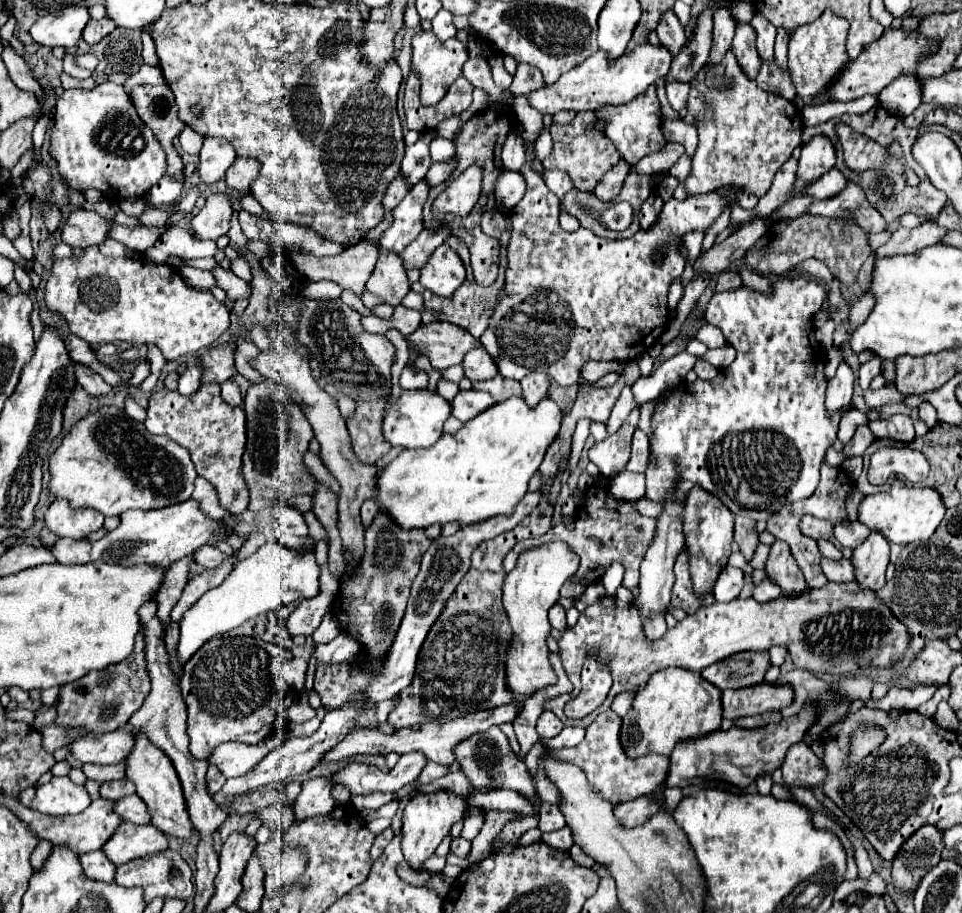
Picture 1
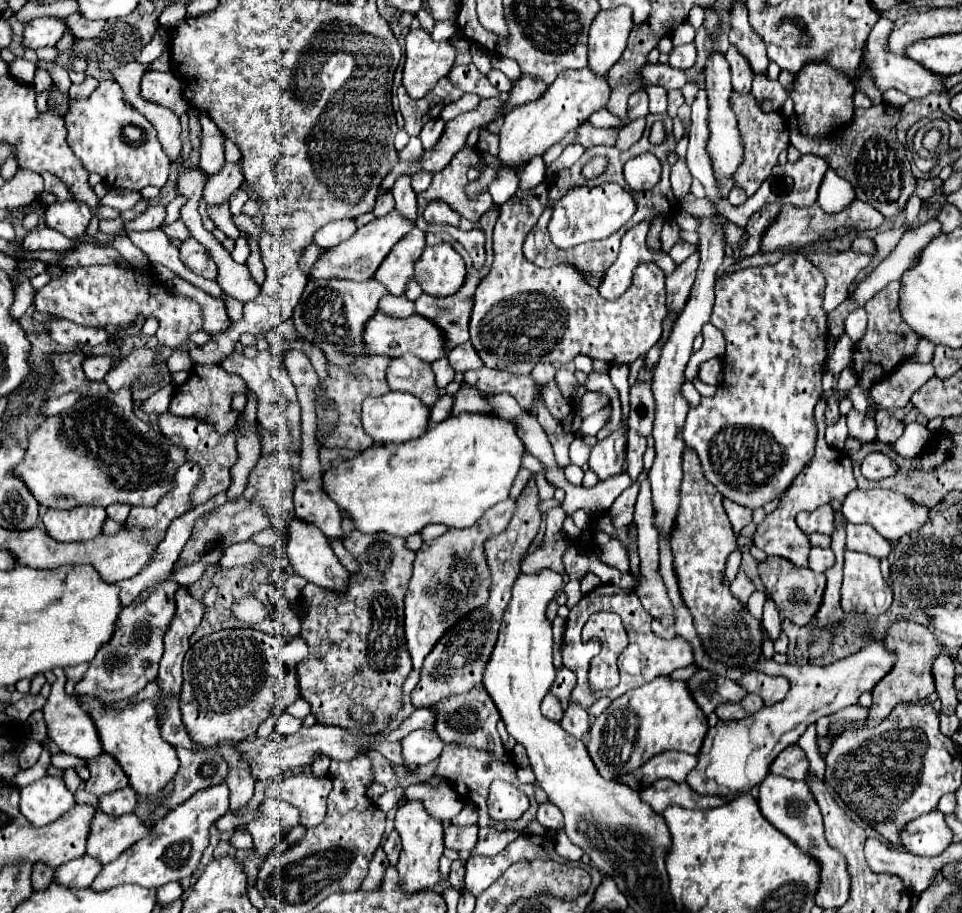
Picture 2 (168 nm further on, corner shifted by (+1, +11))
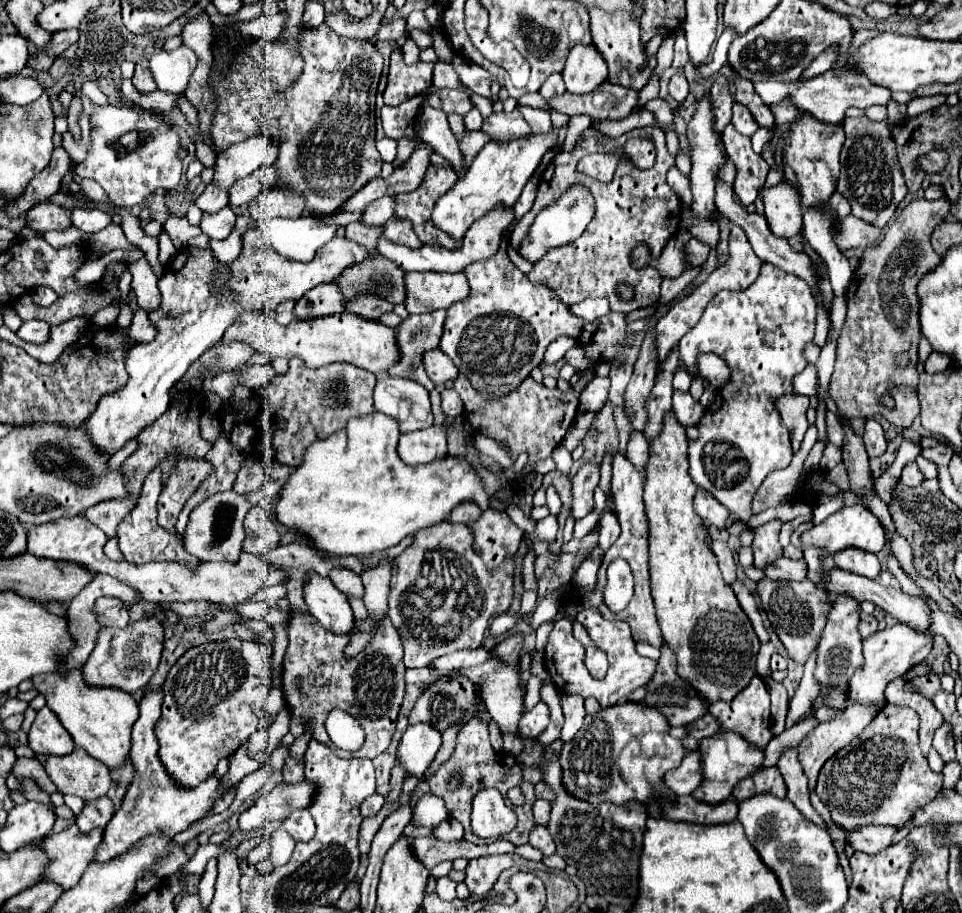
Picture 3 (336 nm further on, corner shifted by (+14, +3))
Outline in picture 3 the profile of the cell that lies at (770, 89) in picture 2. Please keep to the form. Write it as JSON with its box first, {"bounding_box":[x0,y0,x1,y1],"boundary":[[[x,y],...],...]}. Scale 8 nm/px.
{"bounding_box":[732,102,758,136],"boundary":[[[740,102],[734,104],[732,124],[734,124],[736,130],[738,130],[740,134],[744,134],[744,136],[752,136],[752,134],[758,130],[758,122],[756,122],[754,116],[750,114],[750,110],[748,110],[744,104],[740,104]]]}

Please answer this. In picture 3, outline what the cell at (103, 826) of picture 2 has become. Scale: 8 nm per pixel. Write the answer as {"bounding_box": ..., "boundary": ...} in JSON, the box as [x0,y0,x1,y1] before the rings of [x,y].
{"bounding_box":[42,824,104,890],"boundary":[[[76,824],[64,828],[58,834],[46,836],[42,848],[50,856],[50,866],[44,878],[54,880],[66,890],[78,884],[80,876],[94,860],[102,838],[104,838],[102,828],[94,828],[90,834],[82,834]]]}

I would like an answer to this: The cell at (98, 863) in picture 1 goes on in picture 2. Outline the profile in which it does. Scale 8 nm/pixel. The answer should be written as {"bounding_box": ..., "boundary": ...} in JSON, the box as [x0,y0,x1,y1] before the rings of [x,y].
{"bounding_box":[55,856,101,888],"boundary":[[[81,856],[55,870],[55,882],[65,888],[89,888],[95,876],[101,872],[101,864],[91,856]]]}

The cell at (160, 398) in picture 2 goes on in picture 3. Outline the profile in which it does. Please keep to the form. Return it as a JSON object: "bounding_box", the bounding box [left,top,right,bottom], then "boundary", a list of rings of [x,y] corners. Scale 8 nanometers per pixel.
{"bounding_box":[109,440,138,470],"boundary":[[[128,440],[128,442],[126,442],[118,452],[111,456],[109,462],[110,470],[115,470],[121,466],[124,460],[126,460],[126,458],[136,450],[136,448],[138,448],[138,442],[136,442],[136,440]]]}

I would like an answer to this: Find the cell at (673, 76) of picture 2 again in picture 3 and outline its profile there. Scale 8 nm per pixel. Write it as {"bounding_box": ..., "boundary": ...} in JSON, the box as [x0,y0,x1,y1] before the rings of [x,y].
{"bounding_box":[548,80,638,120],"boundary":[[[606,80],[596,88],[596,92],[582,95],[565,92],[550,99],[548,104],[570,117],[588,114],[592,120],[622,120],[634,112],[638,100],[638,91]]]}

